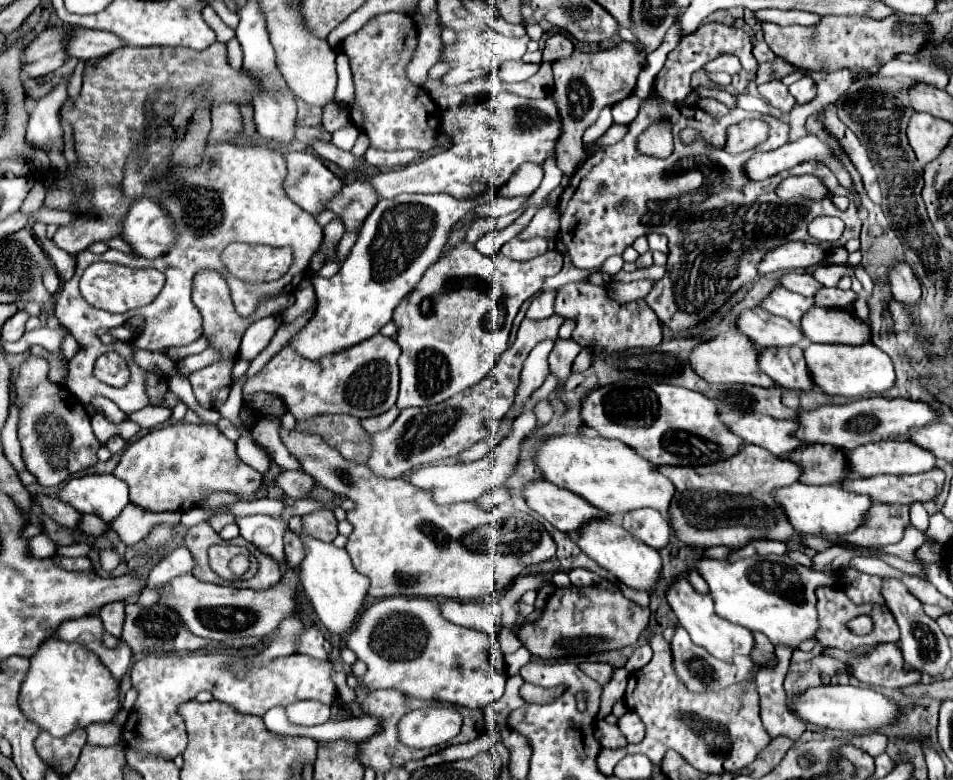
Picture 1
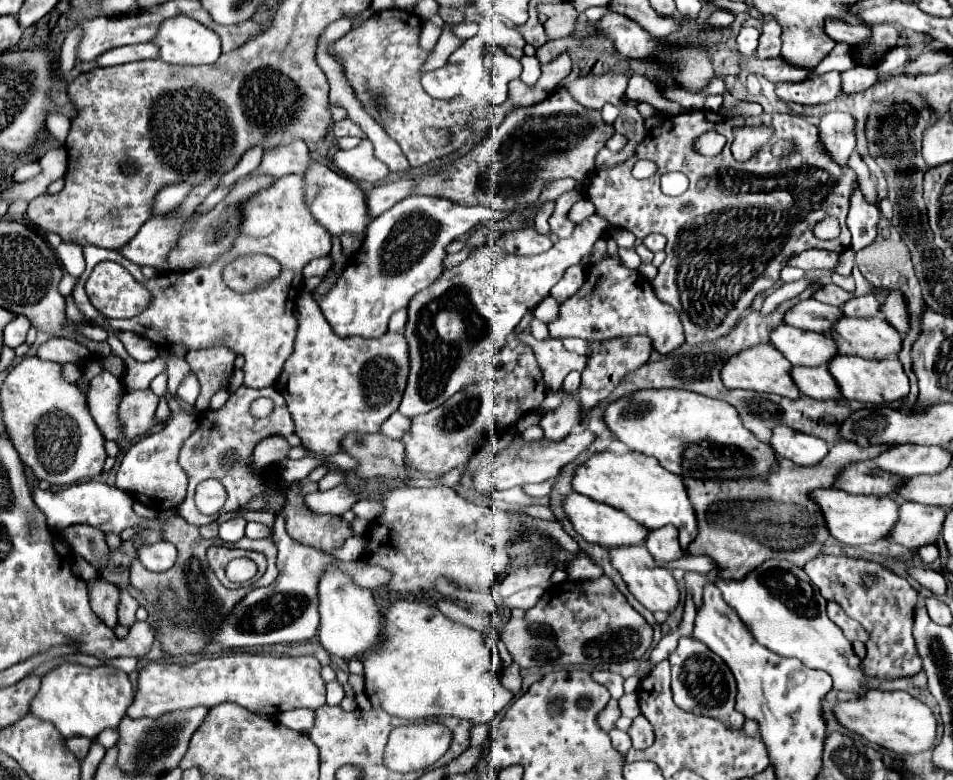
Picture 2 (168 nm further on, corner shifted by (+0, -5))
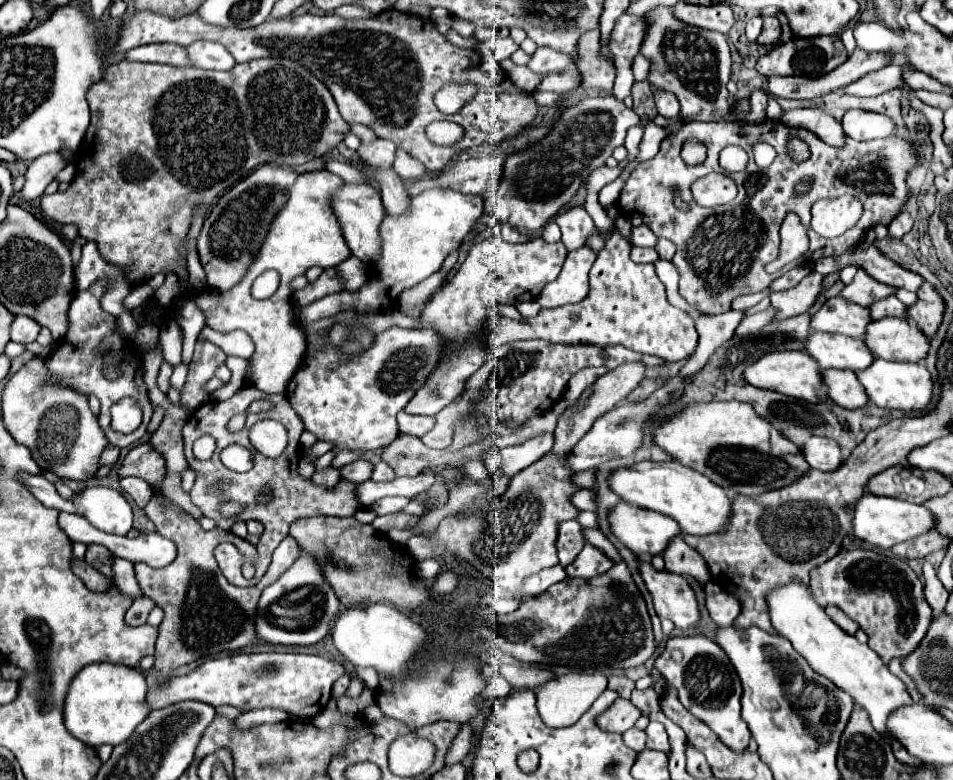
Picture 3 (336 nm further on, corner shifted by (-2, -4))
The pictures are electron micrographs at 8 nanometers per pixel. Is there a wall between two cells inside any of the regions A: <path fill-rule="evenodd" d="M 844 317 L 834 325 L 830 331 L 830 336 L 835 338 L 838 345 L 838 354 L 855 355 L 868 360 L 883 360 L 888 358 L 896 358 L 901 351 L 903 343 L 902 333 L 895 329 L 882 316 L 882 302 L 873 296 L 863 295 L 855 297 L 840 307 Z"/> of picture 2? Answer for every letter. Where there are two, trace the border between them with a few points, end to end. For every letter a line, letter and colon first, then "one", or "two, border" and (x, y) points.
A: two, border (880, 314), (868, 317), (844, 315)

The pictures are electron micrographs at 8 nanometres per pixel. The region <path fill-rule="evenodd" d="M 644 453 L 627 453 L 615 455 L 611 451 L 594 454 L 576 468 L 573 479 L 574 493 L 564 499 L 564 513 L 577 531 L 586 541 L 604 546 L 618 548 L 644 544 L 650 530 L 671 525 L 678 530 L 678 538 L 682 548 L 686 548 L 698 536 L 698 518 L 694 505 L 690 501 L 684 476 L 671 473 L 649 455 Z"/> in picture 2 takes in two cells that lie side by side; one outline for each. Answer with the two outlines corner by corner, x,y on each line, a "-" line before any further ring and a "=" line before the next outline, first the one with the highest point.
606,450
594,454
585,464
576,468
574,492
623,510
650,530
667,525
676,527
680,545
685,549
698,536
698,518
684,476
667,471
655,457
643,454
615,455
=
574,492
564,499
564,513
577,531
586,541
604,546
604,548
618,548
621,546
635,546
644,544
647,536
650,536
650,529
638,523
634,518
629,517
621,509
607,505
605,502
594,501
591,497
586,497

